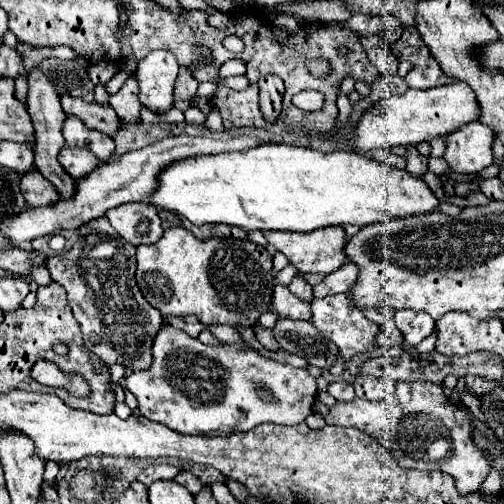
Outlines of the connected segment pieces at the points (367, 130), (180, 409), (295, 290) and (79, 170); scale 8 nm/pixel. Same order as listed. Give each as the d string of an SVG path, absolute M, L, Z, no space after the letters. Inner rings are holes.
M452 82L440 88L430 88L430 90L408 90L404 94L394 94L386 100L380 100L378 104L368 110L354 136L354 146L360 150L378 150L378 148L392 148L392 146L410 146L410 144L420 144L420 142L430 142L432 138L446 138L448 134L456 132L460 126L474 122L480 118L480 104L476 102L476 94L466 82Z
M164 324L162 330L154 338L154 362L144 372L134 372L126 376L124 388L134 394L138 402L138 410L144 418L164 424L170 430L180 434L206 434L206 436L224 436L232 432L248 432L258 424L274 422L274 424L300 424L308 414L312 414L312 404L316 400L316 380L308 374L306 368L294 368L288 364L280 364L268 358L262 358L256 350L244 348L236 350L228 344L220 346L204 346L200 340L190 338L178 328ZM256 384L264 384L278 402L264 402L256 394Z
M296 274L292 278L292 282L288 284L288 290L292 294L296 294L298 298L304 298L304 300L312 300L312 286L306 282L304 274Z
M78 146L76 148L62 148L58 160L74 180L80 180L80 178L88 176L100 164L98 158L90 150L78 148Z

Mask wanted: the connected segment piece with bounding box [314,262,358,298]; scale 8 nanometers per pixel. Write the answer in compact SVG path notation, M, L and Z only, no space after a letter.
M346 262L344 268L328 274L320 284L314 286L314 298L338 294L338 292L348 292L352 288L352 282L356 282L356 278L358 278L356 264Z

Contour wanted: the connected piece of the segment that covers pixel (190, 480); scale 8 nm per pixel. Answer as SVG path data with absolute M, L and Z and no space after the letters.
M180 470L174 480L176 480L178 484L182 484L184 488L188 488L192 494L198 494L198 492L202 490L202 482L200 482L192 472L188 472L188 470Z

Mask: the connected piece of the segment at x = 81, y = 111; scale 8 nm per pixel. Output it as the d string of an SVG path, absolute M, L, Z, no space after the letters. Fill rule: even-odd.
M62 96L62 106L66 114L78 116L86 126L96 128L108 136L116 136L118 130L122 128L122 122L118 114L112 110L110 104L98 104L98 102L84 102L80 98L72 96Z

